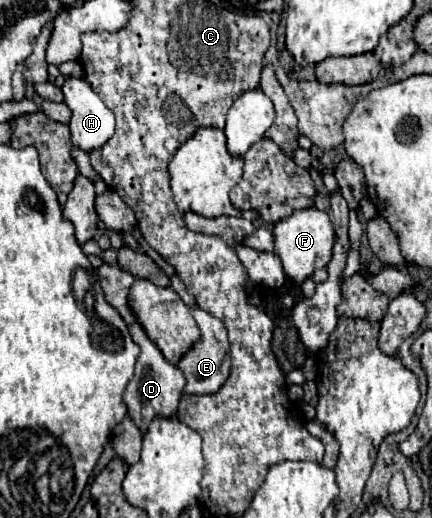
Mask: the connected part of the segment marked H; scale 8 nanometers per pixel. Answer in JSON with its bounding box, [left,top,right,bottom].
[63,78,115,152]

